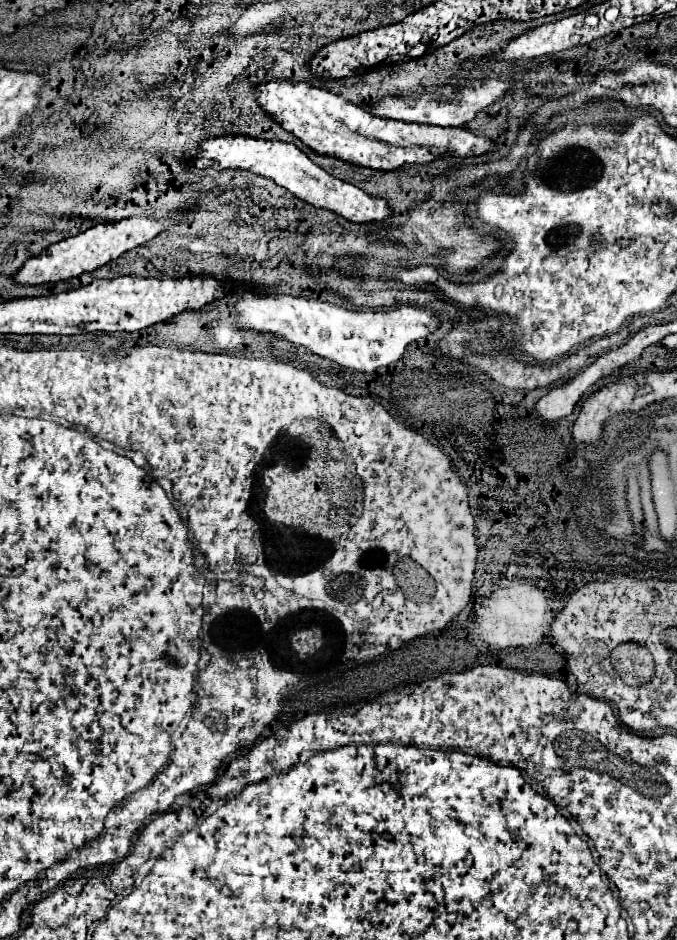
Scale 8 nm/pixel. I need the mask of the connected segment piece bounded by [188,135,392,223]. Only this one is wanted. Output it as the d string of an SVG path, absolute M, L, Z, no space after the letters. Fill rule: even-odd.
M224 135L224 137L214 137L206 139L200 143L198 153L190 157L190 165L196 169L214 169L214 171L224 171L224 169L240 169L240 171L250 171L262 177L272 179L276 185L288 189L296 199L318 207L332 211L352 223L380 223L392 217L392 209L388 203L380 197L372 197L358 189L356 185L344 183L318 165L314 165L294 143L282 143L282 141L266 141L266 139L252 139L246 135Z

